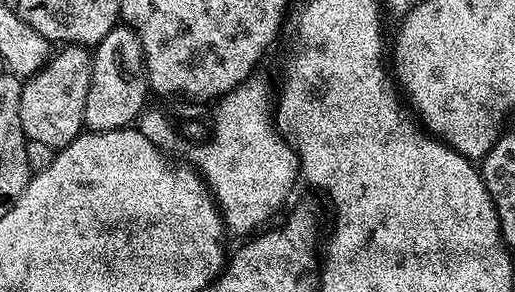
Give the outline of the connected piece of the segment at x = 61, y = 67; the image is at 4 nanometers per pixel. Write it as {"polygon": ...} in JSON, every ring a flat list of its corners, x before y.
{"polygon":[[61,45,48,59,47,64,37,74,31,75,22,85,22,96,18,104,18,112,22,116,25,139,39,140,42,144,50,144,54,148,70,145,85,129,86,96,90,96,91,79,91,53,83,46]]}

